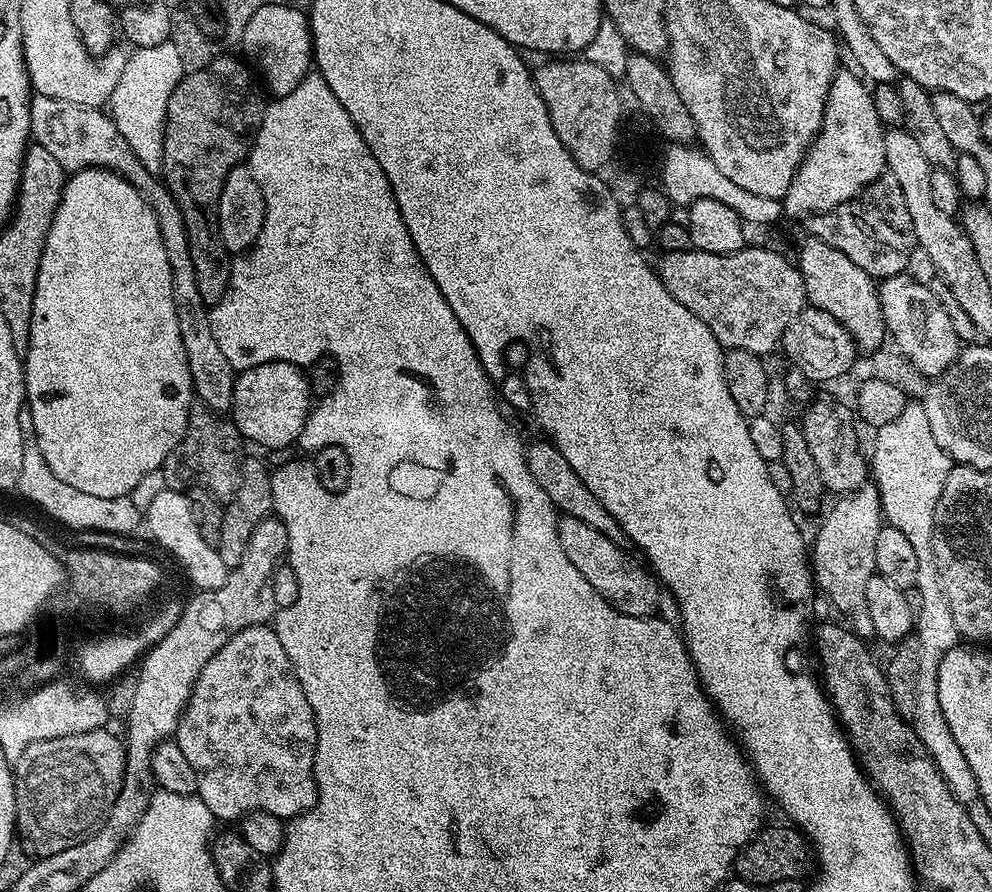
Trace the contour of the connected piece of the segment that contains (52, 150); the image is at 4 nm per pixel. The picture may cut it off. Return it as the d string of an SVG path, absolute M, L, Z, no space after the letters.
M33 95L30 102L30 128L31 139L41 144L58 161L58 166L64 168L65 173L81 172L87 168L108 168L119 176L125 176L146 198L158 218L162 244L166 246L166 258L170 258L174 314L178 314L178 334L182 334L182 346L186 346L186 362L190 366L195 399L215 412L231 413L238 372L230 366L227 352L214 339L209 305L204 303L202 294L198 294L192 243L188 240L184 211L180 209L179 202L163 182L138 160L107 111L87 108L78 102L62 102L62 98Z

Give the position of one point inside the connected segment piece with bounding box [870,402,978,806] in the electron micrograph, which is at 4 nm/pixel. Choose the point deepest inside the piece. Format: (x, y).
(908, 468)

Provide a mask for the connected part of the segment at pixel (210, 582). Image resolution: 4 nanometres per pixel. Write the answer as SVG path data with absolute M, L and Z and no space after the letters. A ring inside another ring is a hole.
M165 487L152 501L146 504L146 528L152 531L152 536L184 567L184 572L197 585L199 591L209 592L228 581L229 569L222 562L217 548L210 546L206 538L202 538L198 530L198 522L194 511L193 501L187 500L184 492L176 492Z

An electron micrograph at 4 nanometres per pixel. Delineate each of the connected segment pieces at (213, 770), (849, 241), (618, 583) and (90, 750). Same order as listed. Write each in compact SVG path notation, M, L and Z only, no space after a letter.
M256 625L239 631L214 654L198 674L194 690L176 727L176 744L198 778L196 791L217 821L239 821L251 812L265 812L287 822L316 804L316 719L293 672L290 658L273 627Z
M887 174L879 176L848 204L832 212L807 217L806 224L808 236L834 246L834 250L842 250L850 262L862 266L862 270L874 278L907 273L912 251L915 253L918 248L914 222L910 222L910 210L906 210L902 186L898 186L897 180Z
M561 515L556 521L558 526L558 542L562 542L562 550L566 550L566 558L578 566L582 578L614 606L627 616L655 616L660 604L661 585L655 575L635 555L620 549L621 545L615 540L606 538L594 526L586 526L586 522L578 522L578 518Z
M107 727L95 728L89 732L82 734L70 734L62 738L50 738L49 740L39 740L30 746L26 746L26 750L22 750L22 754L14 761L14 779L16 782L16 832L18 833L18 844L29 852L29 857L43 858L50 854L62 854L62 850L70 850L70 846L78 846L87 836L92 835L100 829L100 825L104 823L104 819L108 816L108 811L116 805L116 799L124 786L124 746L125 741L120 740L114 733L108 732Z

